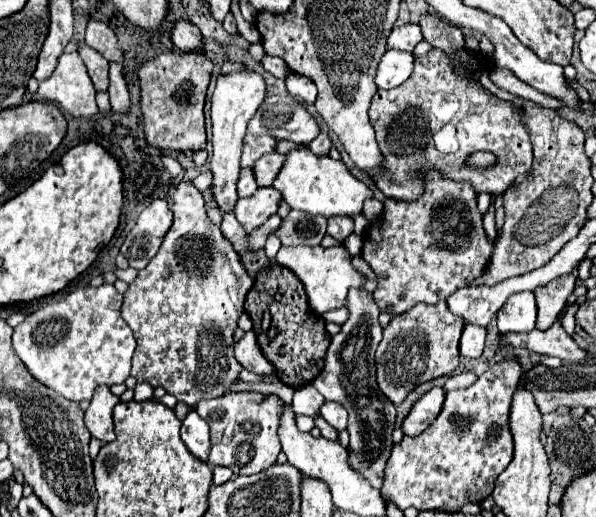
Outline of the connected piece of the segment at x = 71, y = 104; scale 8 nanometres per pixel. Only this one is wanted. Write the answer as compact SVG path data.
M76 52L62 54L58 66L48 80L38 88L38 98L44 102L58 104L64 112L72 116L90 118L98 112L96 88L86 72L84 62Z

